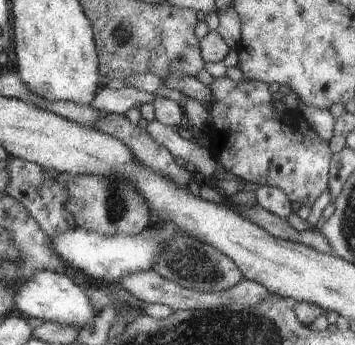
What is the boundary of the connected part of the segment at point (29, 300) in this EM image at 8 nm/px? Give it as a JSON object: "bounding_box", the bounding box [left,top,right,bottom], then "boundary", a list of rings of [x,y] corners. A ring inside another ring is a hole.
{"bounding_box":[16,270,100,326],"boundary":[[[38,270],[34,276],[30,276],[18,288],[16,292],[16,306],[21,315],[29,319],[38,318],[42,322],[58,322],[62,326],[86,326],[88,322],[92,322],[94,318],[98,318],[100,310],[96,310],[90,302],[90,298],[84,294],[84,290],[80,292],[80,286],[76,286],[68,276],[58,274],[58,272],[46,272],[46,270]]]}

